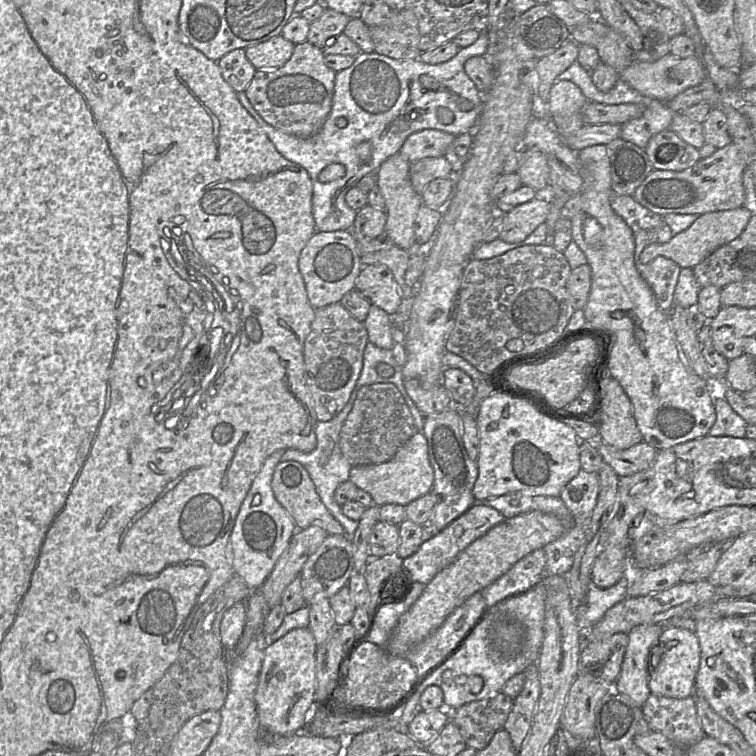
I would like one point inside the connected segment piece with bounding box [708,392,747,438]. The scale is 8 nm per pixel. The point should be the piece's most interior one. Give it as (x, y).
(728, 423)

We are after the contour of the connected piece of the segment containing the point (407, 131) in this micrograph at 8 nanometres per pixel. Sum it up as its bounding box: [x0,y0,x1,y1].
[243,32,489,232]

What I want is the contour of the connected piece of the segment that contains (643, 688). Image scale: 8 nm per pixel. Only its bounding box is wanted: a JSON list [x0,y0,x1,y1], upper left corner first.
[613,625,665,708]

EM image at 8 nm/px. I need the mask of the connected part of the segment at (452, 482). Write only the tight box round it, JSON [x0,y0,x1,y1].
[423,406,478,533]

